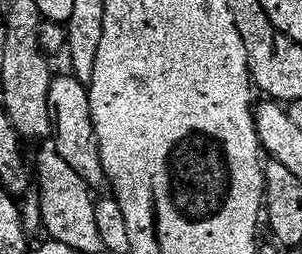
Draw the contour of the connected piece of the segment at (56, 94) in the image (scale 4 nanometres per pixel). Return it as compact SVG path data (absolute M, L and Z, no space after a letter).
M73 75L55 76L52 85L49 87L49 107L52 118L52 127L55 133L56 149L64 161L80 177L84 177L86 184L92 189L106 187L108 180L104 173L100 145L95 137L94 117L91 115L91 99L87 84L80 82Z

